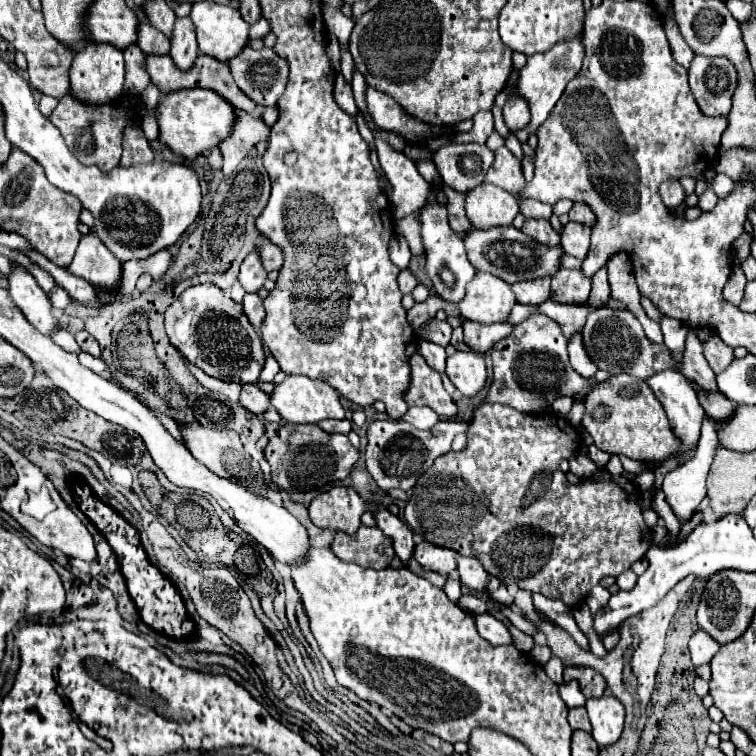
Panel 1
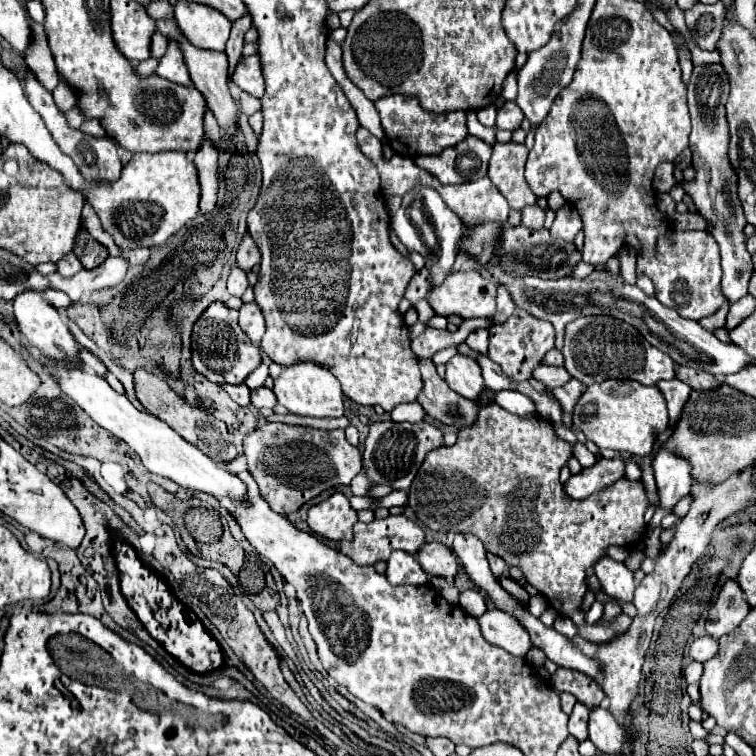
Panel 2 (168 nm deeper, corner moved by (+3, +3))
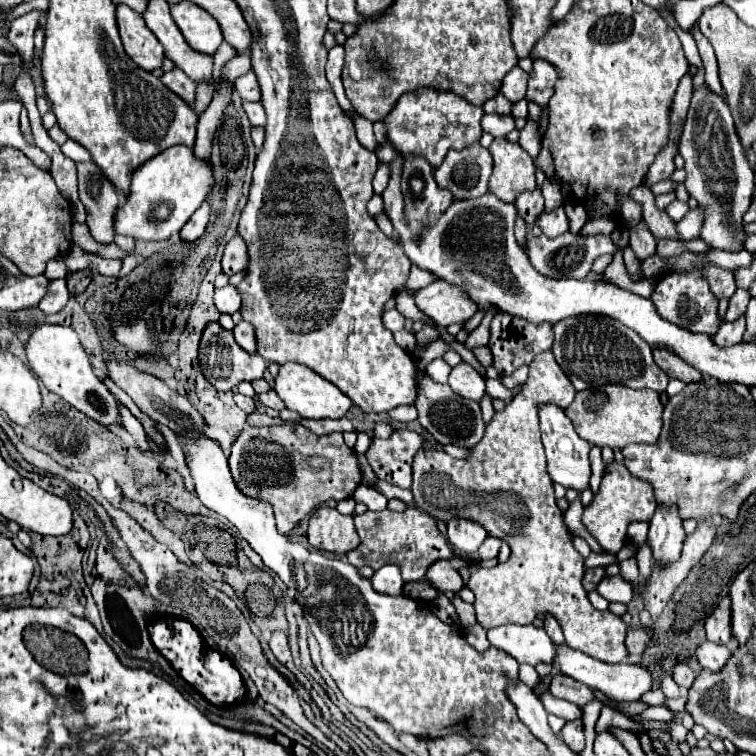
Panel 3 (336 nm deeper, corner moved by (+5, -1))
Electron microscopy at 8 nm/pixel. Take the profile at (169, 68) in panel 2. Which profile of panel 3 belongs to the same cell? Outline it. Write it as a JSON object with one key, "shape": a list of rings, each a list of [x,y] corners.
{"shape":[[[171,69],[169,73],[163,73],[163,77],[161,77],[161,81],[173,91],[173,93],[177,93],[183,101],[187,101],[189,105],[193,105],[193,101],[195,101],[195,83],[181,71],[181,69]]]}

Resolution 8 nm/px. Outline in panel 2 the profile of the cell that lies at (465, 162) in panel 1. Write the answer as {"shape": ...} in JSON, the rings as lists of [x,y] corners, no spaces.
{"shape":[[[469,135],[465,141],[445,149],[441,155],[421,155],[415,157],[413,163],[429,171],[441,185],[459,185],[485,177],[489,157],[491,147],[481,139]]]}

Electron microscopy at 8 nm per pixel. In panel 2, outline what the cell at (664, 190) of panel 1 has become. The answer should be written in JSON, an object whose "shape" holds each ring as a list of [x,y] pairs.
{"shape":[[[721,63],[695,67],[689,87],[689,113],[691,113],[691,135],[689,135],[689,149],[693,151],[693,169],[695,179],[685,181],[685,193],[691,195],[699,215],[709,223],[707,231],[715,237],[721,247],[721,265],[723,265],[723,281],[721,289],[723,295],[735,303],[747,295],[747,285],[753,275],[751,255],[745,247],[745,225],[747,219],[743,215],[743,207],[737,195],[737,173],[729,161],[729,125],[725,115],[725,103],[729,97],[729,81]]]}

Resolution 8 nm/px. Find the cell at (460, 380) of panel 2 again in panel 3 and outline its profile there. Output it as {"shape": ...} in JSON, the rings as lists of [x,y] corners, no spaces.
{"shape":[[[461,361],[459,365],[455,365],[451,369],[451,375],[449,375],[449,387],[465,397],[465,399],[473,399],[473,401],[479,401],[485,393],[485,379],[465,361]]]}

